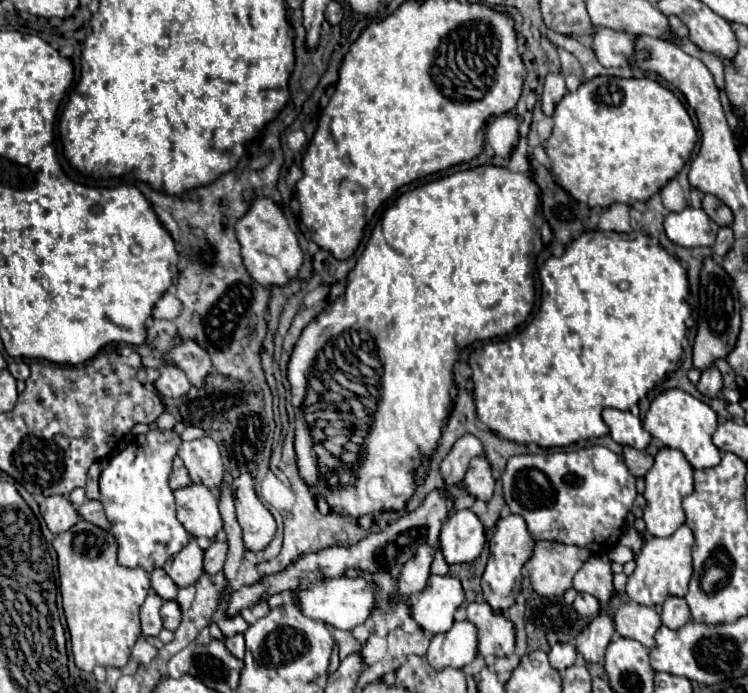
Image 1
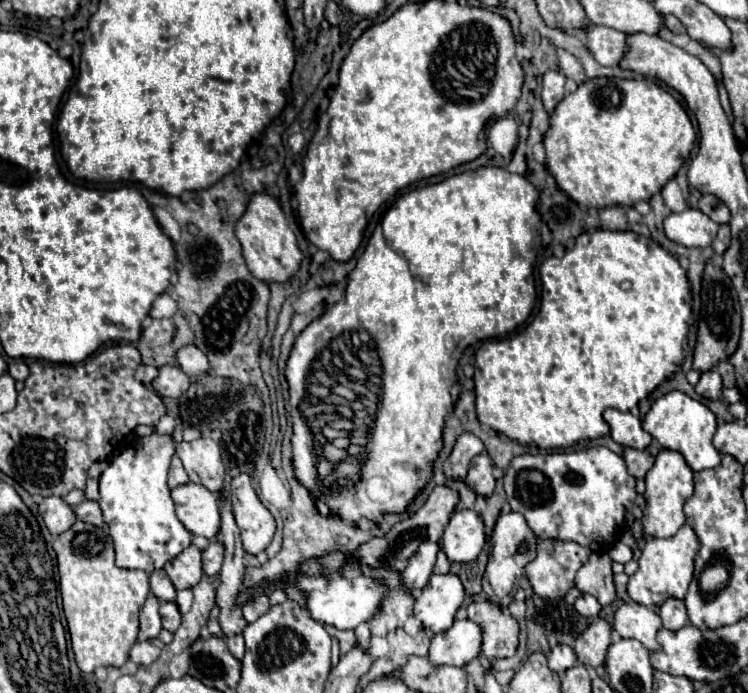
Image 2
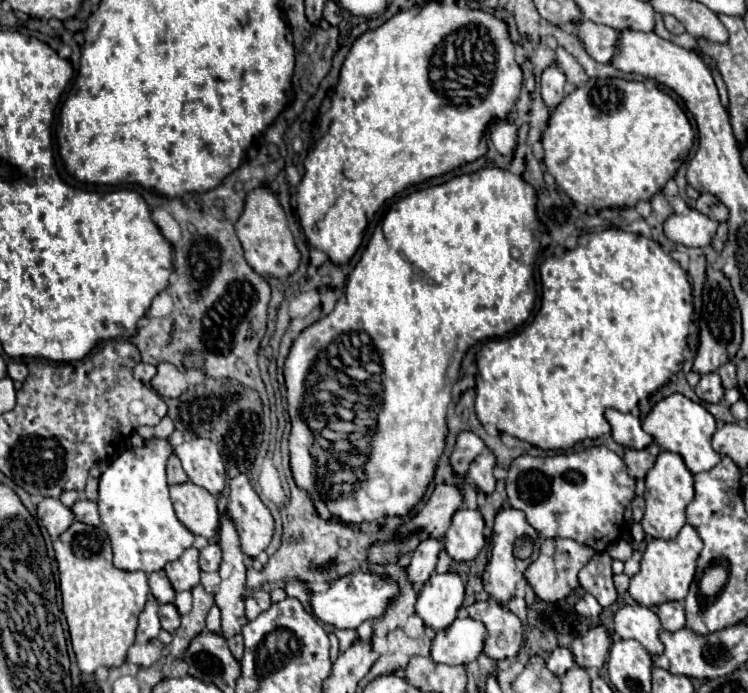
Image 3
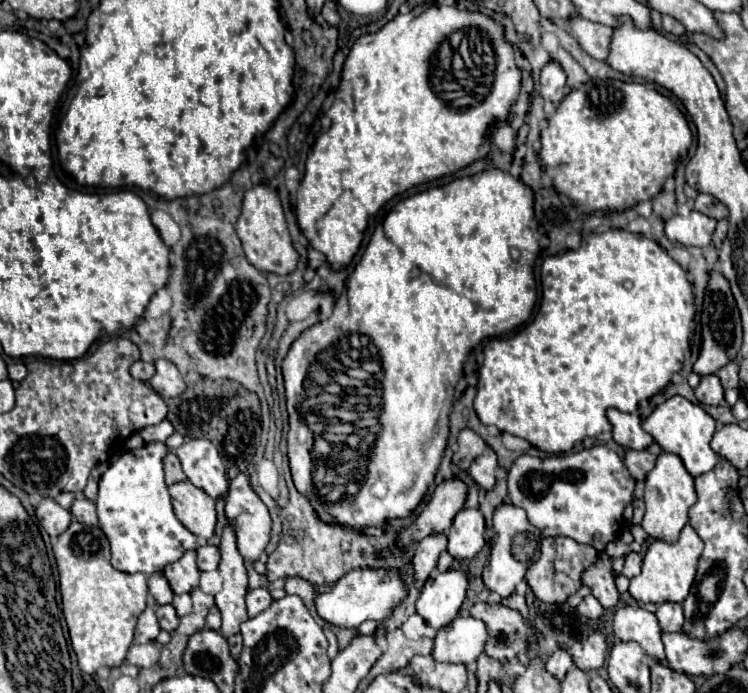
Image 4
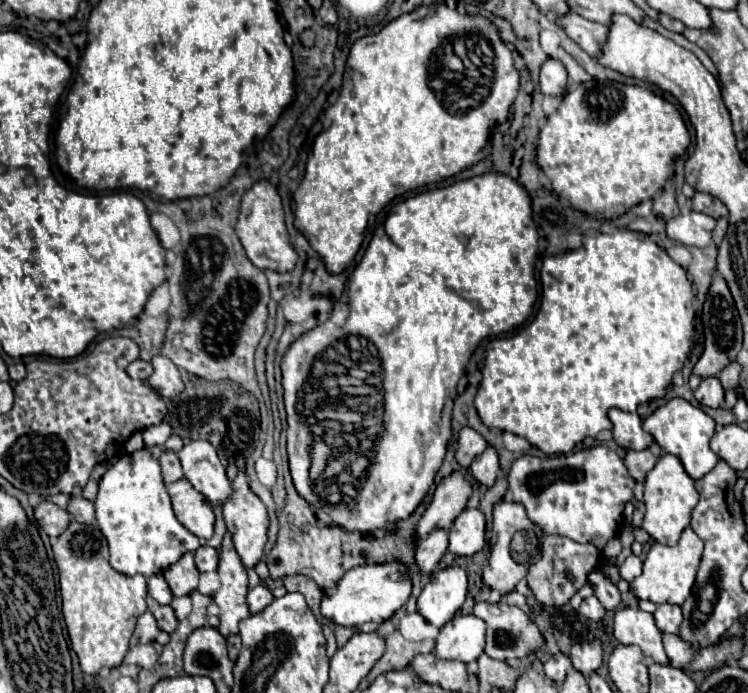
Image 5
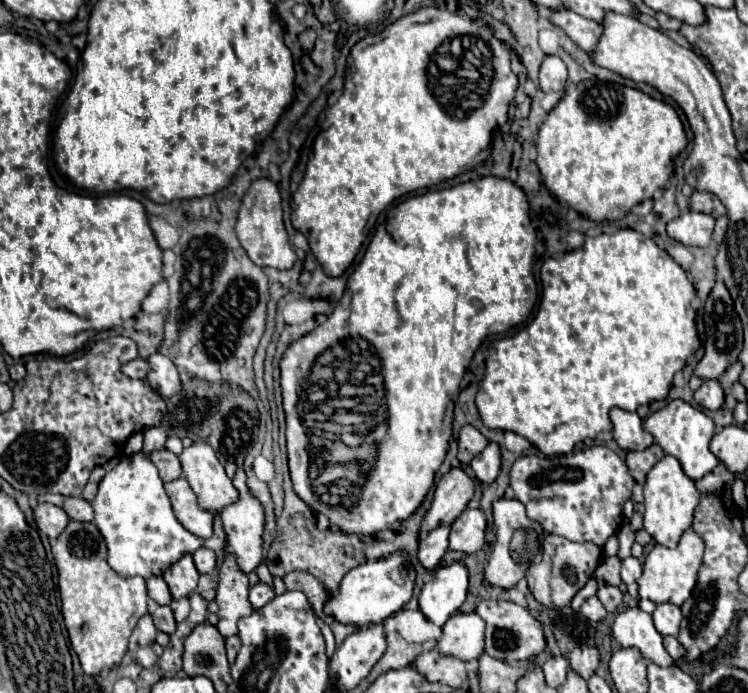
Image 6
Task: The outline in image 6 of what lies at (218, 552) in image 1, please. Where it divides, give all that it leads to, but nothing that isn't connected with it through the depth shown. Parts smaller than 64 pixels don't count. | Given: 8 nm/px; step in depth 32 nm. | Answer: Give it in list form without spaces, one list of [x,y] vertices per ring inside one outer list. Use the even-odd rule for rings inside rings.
[[[204,546],[198,548],[198,550],[194,552],[194,564],[196,564],[196,568],[198,568],[200,574],[212,572],[212,570],[216,568],[216,554],[214,554],[214,550],[204,548]]]

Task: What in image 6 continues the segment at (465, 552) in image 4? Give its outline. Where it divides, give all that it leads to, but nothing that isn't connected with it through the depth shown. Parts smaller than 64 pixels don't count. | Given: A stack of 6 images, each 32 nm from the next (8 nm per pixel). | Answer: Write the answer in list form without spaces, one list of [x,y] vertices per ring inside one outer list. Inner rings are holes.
[[[478,508],[464,510],[450,528],[450,550],[474,554],[484,546],[486,516]]]

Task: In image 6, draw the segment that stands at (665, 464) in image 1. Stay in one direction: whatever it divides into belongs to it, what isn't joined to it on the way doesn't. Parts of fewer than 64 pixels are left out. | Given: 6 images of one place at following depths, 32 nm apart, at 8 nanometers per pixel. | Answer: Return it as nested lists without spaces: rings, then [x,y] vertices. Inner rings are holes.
[[[664,456],[656,462],[656,466],[648,472],[646,484],[644,484],[644,530],[658,542],[668,548],[674,548],[686,528],[692,524],[692,516],[696,510],[696,504],[700,502],[700,492],[694,486],[694,480],[690,480],[680,462],[674,456]]]

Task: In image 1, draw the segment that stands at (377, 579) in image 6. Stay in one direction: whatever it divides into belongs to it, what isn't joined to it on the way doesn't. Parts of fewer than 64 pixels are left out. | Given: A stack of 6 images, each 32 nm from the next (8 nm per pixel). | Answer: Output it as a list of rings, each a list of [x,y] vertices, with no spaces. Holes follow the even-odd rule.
[[[346,576],[328,578],[328,580],[322,580],[314,588],[296,590],[296,598],[298,598],[296,604],[298,604],[300,612],[304,612],[304,616],[308,616],[308,618],[320,620],[338,630],[352,630],[354,626],[362,624],[370,616],[372,606],[374,606],[374,592],[376,592],[376,586],[368,584],[362,576],[358,576],[354,580],[346,578]]]

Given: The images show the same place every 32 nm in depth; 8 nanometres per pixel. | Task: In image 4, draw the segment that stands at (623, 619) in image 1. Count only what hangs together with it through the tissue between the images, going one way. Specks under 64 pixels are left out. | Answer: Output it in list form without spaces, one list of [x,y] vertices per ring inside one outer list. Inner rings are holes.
[[[622,606],[614,614],[614,634],[622,642],[638,642],[646,654],[660,660],[664,656],[664,644],[660,640],[660,626],[656,614],[642,606]]]

